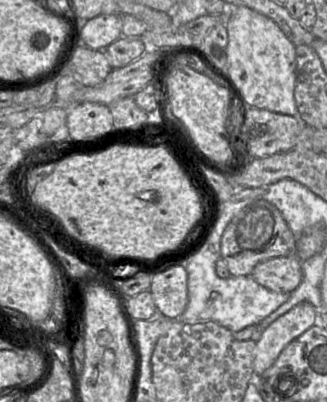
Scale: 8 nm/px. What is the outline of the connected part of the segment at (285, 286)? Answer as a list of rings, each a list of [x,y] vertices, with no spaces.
[[[297,255],[270,258],[259,262],[251,275],[270,290],[291,293],[302,281],[302,261]]]

